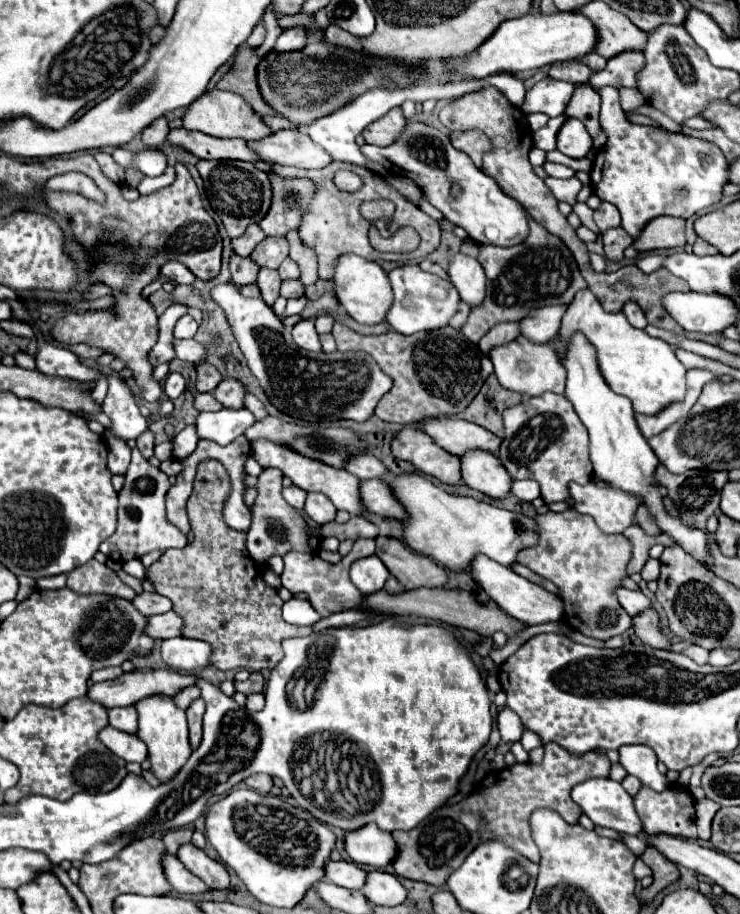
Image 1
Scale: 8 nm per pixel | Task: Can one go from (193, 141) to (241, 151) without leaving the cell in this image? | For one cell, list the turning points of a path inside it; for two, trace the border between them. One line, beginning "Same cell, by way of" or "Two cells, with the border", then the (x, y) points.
Same cell, by way of (217, 149)

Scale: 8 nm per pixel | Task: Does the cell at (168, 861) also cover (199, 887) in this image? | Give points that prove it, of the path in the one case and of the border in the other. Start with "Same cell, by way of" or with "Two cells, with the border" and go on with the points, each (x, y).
Same cell, by way of (181, 881)

